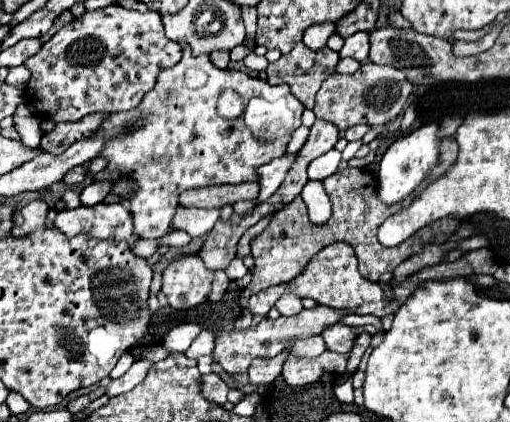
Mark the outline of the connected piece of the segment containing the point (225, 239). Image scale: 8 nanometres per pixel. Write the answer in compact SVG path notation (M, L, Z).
M272 200L262 202L260 206L256 206L254 210L248 210L242 216L232 214L230 220L218 220L210 230L210 234L206 236L200 250L200 258L204 260L206 268L226 270L230 260L236 256L236 244L240 236L268 214L272 214Z

